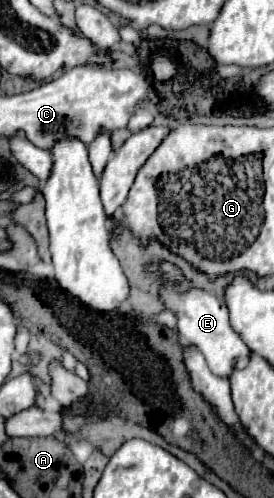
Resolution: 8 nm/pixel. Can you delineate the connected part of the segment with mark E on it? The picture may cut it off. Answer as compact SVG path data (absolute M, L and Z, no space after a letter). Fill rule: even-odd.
M174 286L164 288L162 302L166 304L168 310L172 310L178 316L180 342L196 346L196 350L204 354L210 370L216 376L228 380L234 370L246 368L252 350L246 346L246 342L242 342L242 338L238 338L238 334L234 334L234 328L230 326L230 314L224 302L202 290L188 290L186 294L178 294Z

